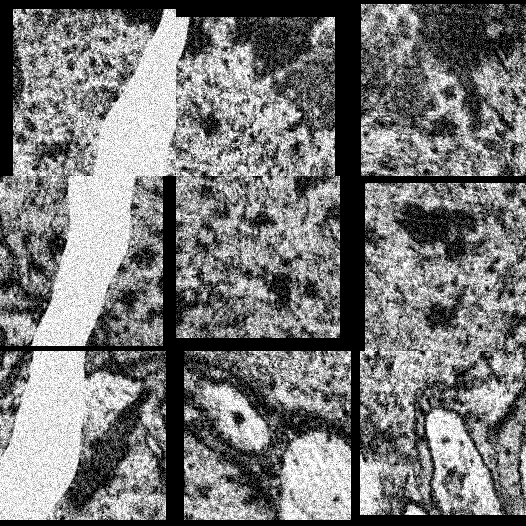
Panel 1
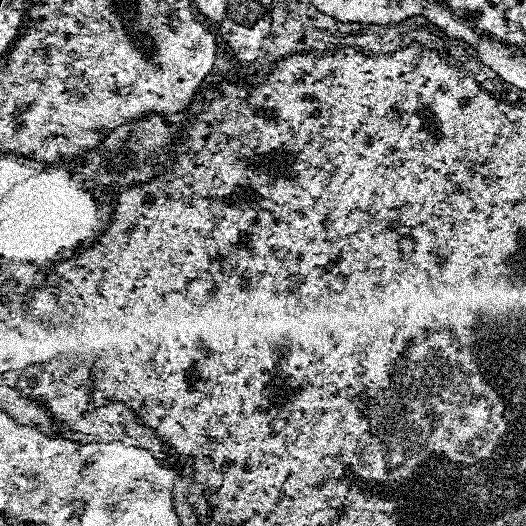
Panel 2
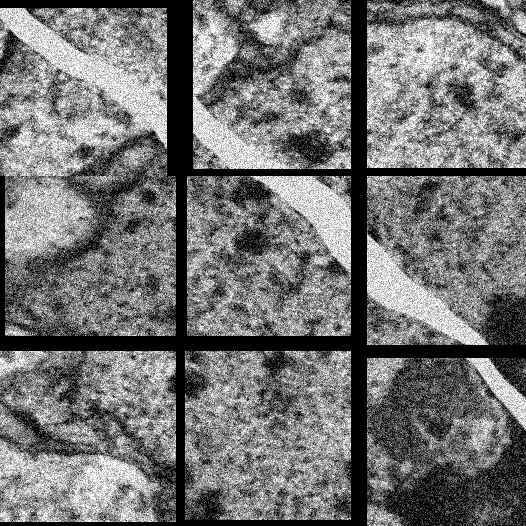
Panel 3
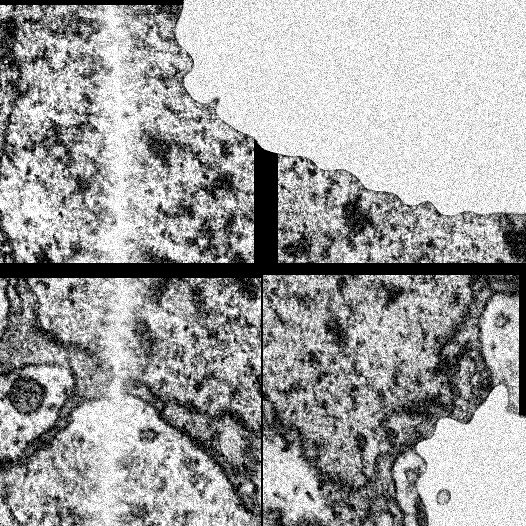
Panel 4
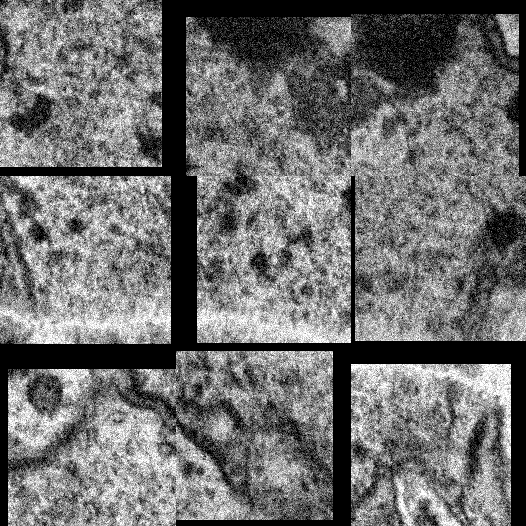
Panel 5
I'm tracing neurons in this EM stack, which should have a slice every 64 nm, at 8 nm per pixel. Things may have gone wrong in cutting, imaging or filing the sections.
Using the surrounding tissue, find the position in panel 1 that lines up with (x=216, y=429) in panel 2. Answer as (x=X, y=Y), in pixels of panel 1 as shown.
(x=492, y=279)

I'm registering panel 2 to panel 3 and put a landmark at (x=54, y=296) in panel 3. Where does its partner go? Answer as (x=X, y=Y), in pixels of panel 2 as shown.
(x=54, y=295)

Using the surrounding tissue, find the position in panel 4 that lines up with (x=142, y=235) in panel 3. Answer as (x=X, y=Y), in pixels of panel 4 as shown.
(x=267, y=382)

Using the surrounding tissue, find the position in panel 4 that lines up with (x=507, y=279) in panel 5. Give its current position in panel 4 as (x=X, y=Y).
(x=502, y=292)

